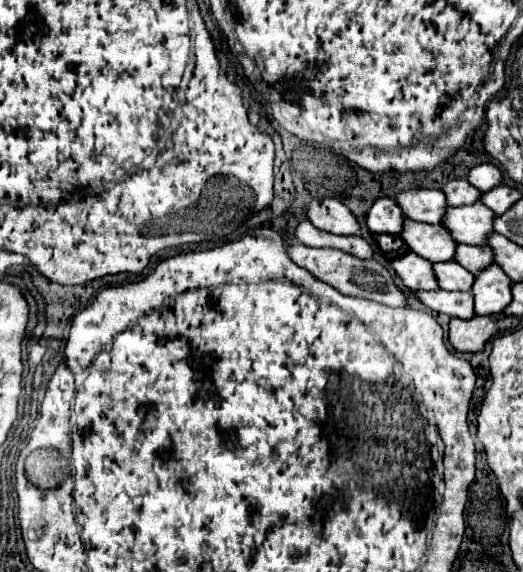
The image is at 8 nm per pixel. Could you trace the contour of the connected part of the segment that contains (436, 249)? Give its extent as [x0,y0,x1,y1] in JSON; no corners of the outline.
[401,220,457,262]

